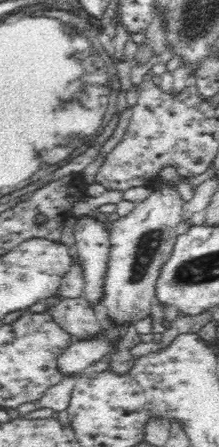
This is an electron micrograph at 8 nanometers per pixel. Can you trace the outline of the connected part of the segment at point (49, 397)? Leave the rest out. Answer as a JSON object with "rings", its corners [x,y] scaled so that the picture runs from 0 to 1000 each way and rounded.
{"rings":[[[352,841],[301,843],[283,848],[265,864],[224,868],[205,884],[151,902],[114,902],[73,913],[110,931],[164,915],[228,913],[247,922],[306,917],[320,908],[329,875],[338,872]]]}

